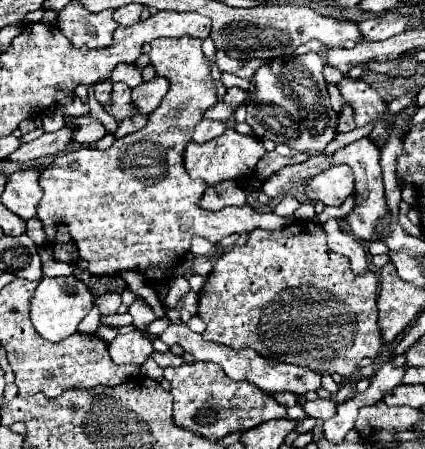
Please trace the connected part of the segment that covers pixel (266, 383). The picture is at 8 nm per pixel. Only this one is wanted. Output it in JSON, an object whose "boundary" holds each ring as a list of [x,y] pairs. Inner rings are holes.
{"boundary":[[[170,323],[168,329],[158,335],[158,339],[162,339],[166,345],[174,345],[178,343],[186,353],[194,355],[194,359],[198,361],[212,361],[212,363],[220,363],[222,369],[226,371],[228,377],[232,379],[238,379],[238,381],[252,381],[256,387],[264,389],[266,393],[280,393],[280,391],[290,391],[294,395],[306,395],[308,391],[318,391],[322,385],[322,375],[318,375],[316,371],[308,369],[308,367],[300,367],[300,365],[294,365],[294,363],[282,363],[282,361],[276,361],[276,359],[266,359],[262,355],[258,355],[254,349],[250,347],[242,347],[242,349],[230,349],[226,345],[220,345],[220,343],[214,343],[214,341],[206,341],[200,333],[194,333],[190,331],[184,323]]]}

